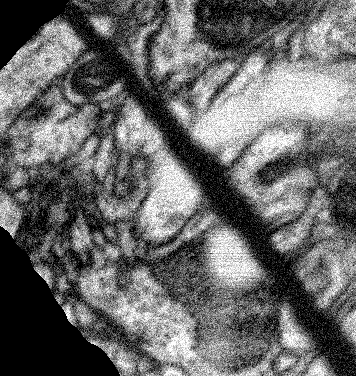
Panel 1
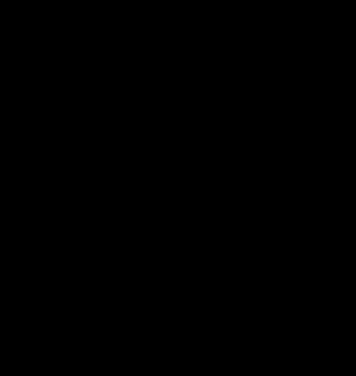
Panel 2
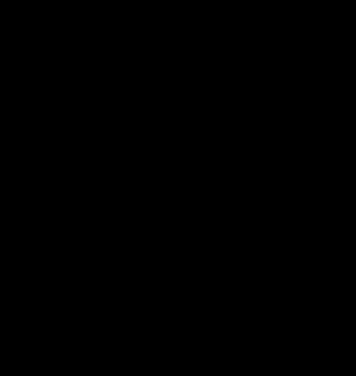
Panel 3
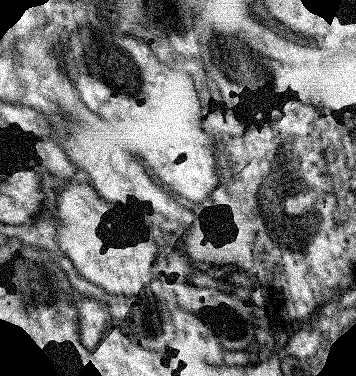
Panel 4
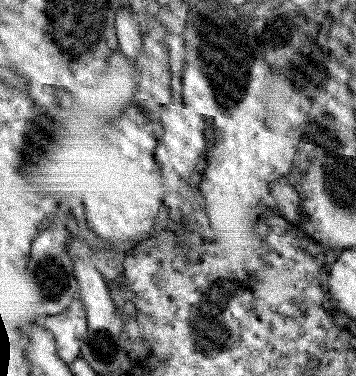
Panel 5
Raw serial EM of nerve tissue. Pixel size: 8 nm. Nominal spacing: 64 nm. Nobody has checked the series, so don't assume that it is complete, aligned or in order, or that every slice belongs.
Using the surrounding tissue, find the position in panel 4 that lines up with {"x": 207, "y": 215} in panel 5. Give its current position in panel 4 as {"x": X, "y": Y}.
{"x": 179, "y": 194}

